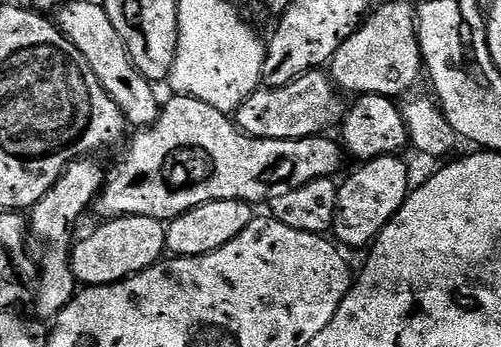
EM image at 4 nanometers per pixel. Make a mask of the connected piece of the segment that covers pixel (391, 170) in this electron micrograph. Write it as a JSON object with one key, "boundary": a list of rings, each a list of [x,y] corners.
{"boundary":[[[393,154],[369,160],[356,165],[356,170],[347,179],[339,182],[333,238],[340,247],[370,247],[405,204],[408,194],[413,189],[413,181],[411,182],[411,174],[403,160],[402,157]]]}

